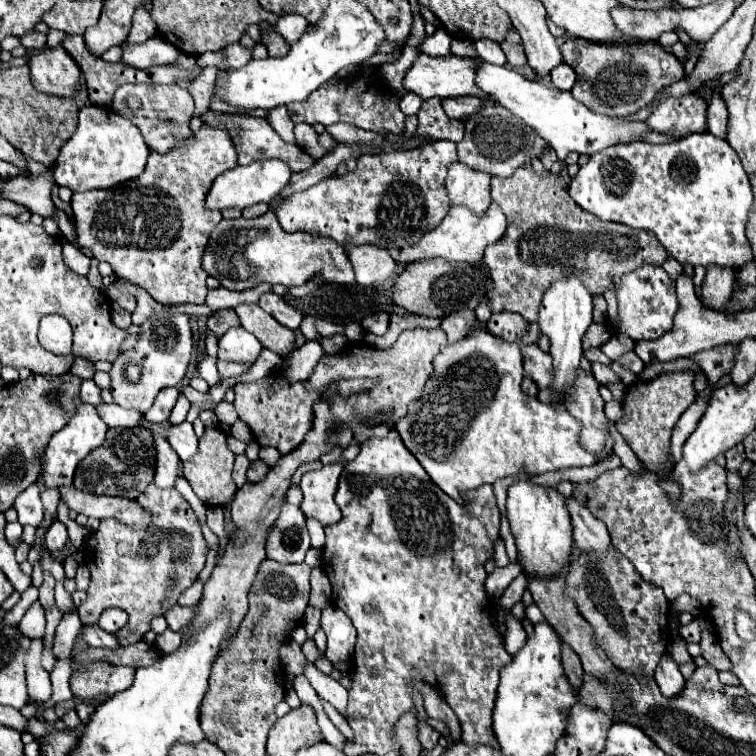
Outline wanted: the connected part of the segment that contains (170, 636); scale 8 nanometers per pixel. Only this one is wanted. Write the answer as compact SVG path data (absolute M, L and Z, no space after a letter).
M168 628L166 632L162 632L162 634L156 636L154 646L156 646L162 654L168 654L168 652L176 650L176 646L180 646L180 642L182 642L182 634L178 634L178 632L174 632L174 630Z

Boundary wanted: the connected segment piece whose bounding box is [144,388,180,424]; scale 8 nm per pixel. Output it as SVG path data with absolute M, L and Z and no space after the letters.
M164 388L164 390L160 390L160 394L156 396L152 408L144 414L144 418L148 422L154 422L154 424L166 422L170 412L172 412L172 408L174 408L174 404L176 404L176 400L178 400L178 396L180 396L178 388Z

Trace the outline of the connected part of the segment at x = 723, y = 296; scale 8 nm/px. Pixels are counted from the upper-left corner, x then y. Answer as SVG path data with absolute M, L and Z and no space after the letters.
M716 264L706 266L706 278L702 284L702 304L712 310L724 310L732 294L734 282L736 282L734 268Z

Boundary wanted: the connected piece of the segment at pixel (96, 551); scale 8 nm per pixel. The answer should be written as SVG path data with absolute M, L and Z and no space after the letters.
M150 484L140 496L142 508L152 516L150 526L136 530L116 518L106 518L84 546L84 564L92 580L86 602L78 606L80 620L82 624L94 624L106 608L126 610L130 622L116 632L120 646L142 640L150 630L150 620L172 608L178 596L196 582L208 556L208 544L202 536L198 518L176 488L158 488Z

